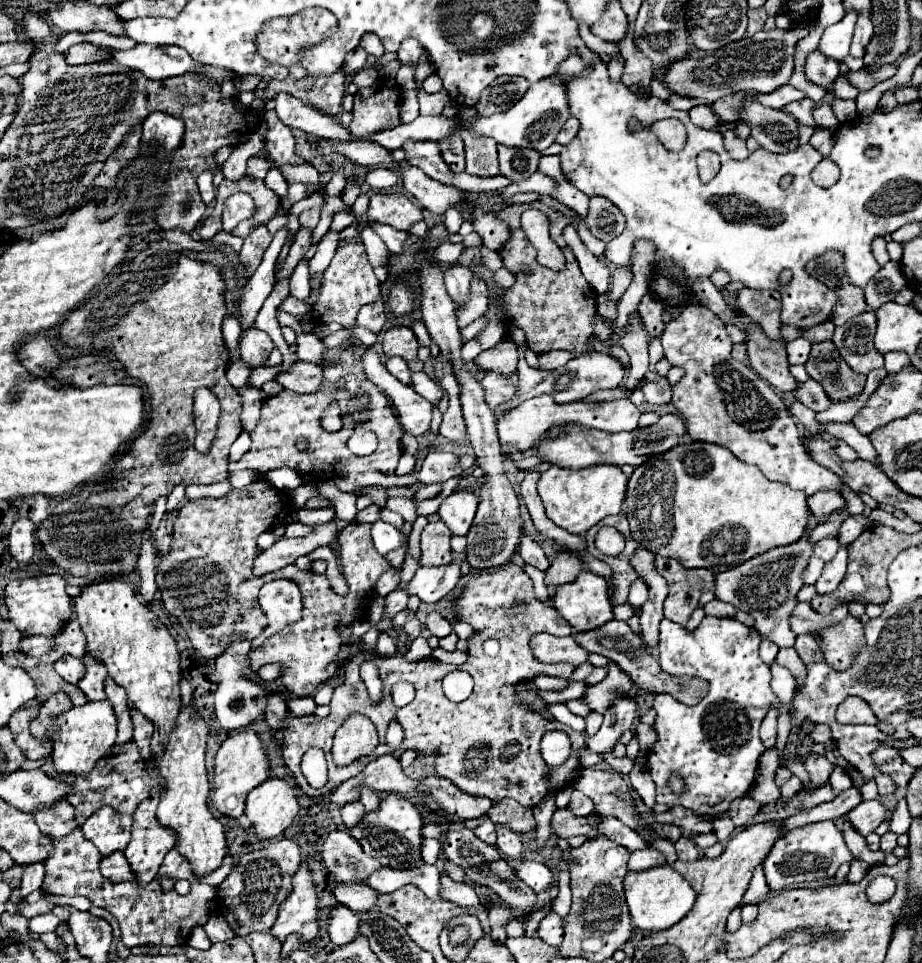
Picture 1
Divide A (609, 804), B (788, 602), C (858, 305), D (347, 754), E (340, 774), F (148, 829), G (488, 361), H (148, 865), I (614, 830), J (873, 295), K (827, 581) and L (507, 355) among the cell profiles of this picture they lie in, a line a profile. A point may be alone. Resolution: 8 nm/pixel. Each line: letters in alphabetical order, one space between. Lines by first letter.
A
B
C
D
E
F H
G L
I
J
K

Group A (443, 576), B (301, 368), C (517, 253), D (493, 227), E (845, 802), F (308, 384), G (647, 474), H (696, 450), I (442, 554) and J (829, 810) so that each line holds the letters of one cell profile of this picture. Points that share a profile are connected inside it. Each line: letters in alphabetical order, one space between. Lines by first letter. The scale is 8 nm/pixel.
A
B F
C
D
E J
G H
I

